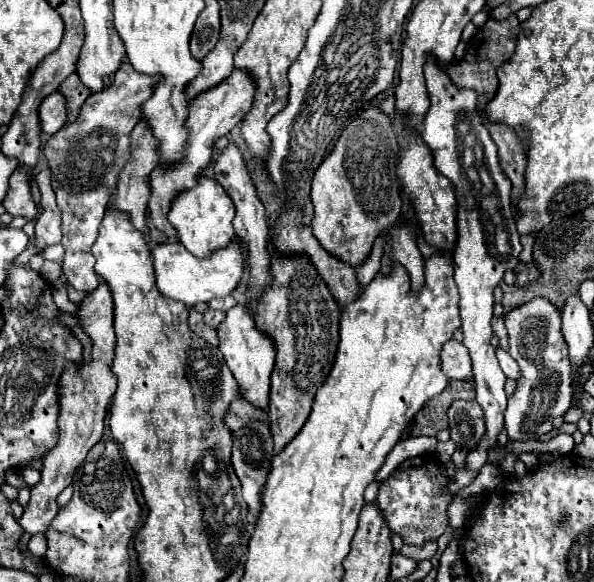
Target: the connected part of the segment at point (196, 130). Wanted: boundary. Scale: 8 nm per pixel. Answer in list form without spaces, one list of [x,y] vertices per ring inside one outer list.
[[[233,71],[219,87],[209,89],[207,93],[201,93],[195,97],[195,101],[189,103],[189,115],[185,121],[187,127],[187,141],[183,145],[183,155],[175,163],[169,163],[167,167],[157,165],[151,171],[151,199],[149,199],[149,211],[151,211],[151,221],[155,229],[159,229],[165,239],[177,239],[177,231],[173,225],[167,221],[167,213],[171,209],[173,199],[199,185],[199,177],[203,177],[203,171],[213,163],[213,151],[215,151],[215,141],[223,135],[227,135],[241,119],[243,113],[251,107],[251,83],[247,83],[247,77],[243,73]]]

